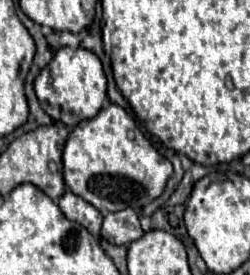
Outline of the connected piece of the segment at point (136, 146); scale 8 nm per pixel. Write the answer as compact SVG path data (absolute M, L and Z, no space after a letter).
M109 104L95 118L79 122L63 150L63 178L67 188L103 214L123 208L141 212L163 194L171 174L171 162L149 144L133 118L117 104Z

